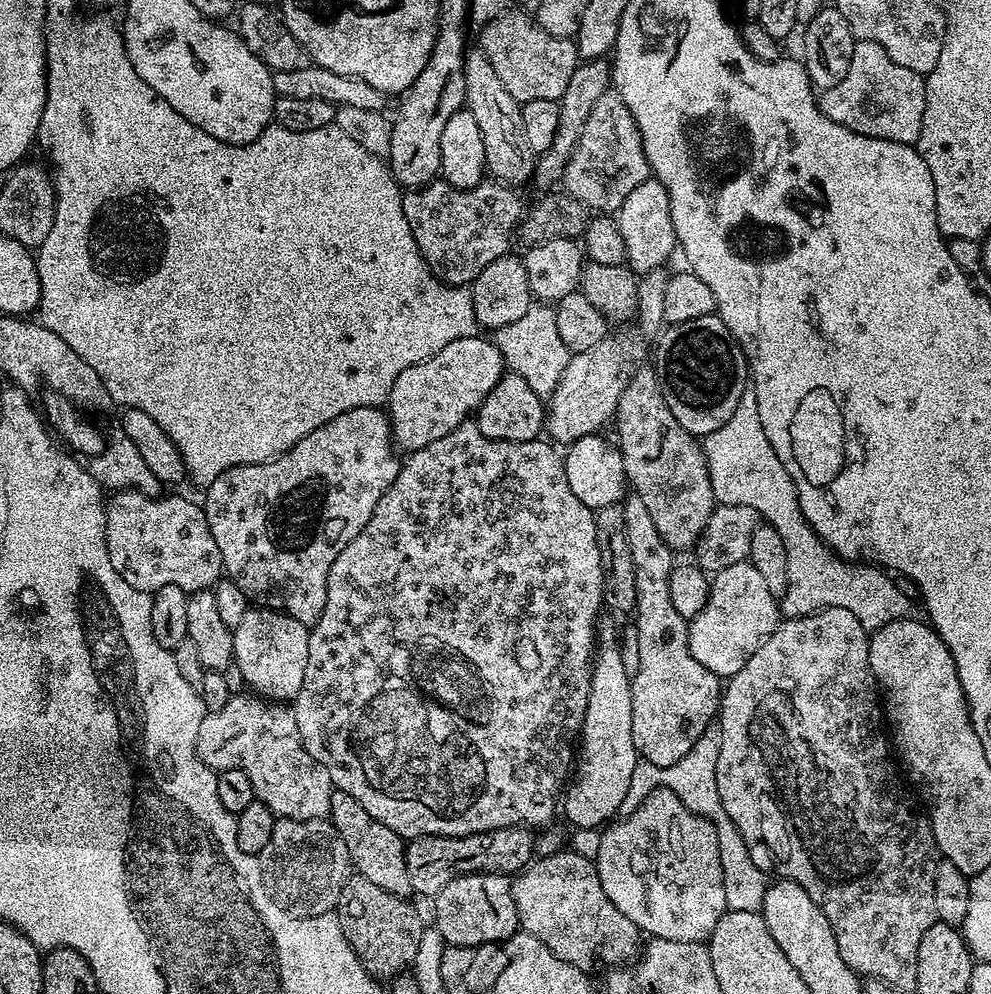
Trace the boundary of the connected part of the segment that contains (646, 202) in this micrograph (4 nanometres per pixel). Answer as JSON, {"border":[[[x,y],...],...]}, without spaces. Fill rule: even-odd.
{"border":[[[655,178],[642,182],[622,202],[620,211],[615,217],[621,230],[622,241],[625,242],[625,261],[629,268],[637,274],[654,272],[665,267],[664,263],[677,251],[674,222],[670,218],[670,198],[666,186]]]}

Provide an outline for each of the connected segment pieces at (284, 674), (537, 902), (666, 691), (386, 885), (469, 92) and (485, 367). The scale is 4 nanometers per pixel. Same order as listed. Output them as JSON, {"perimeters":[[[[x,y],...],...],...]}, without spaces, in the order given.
{"perimeters":[[[[249,607],[248,613],[242,618],[242,622],[238,622],[232,634],[234,638],[232,659],[238,670],[242,670],[245,685],[255,695],[272,702],[295,701],[297,694],[302,690],[302,677],[306,674],[309,631],[309,625],[298,622],[293,616],[287,616],[284,612],[275,612],[273,608]]],[[[565,850],[556,852],[553,856],[544,856],[541,860],[540,857],[533,859],[532,863],[512,880],[512,897],[518,910],[520,928],[538,938],[538,942],[542,942],[546,950],[562,958],[562,962],[570,962],[570,966],[585,970],[592,970],[596,963],[624,966],[635,961],[641,951],[641,931],[618,907],[611,904],[602,888],[602,882],[599,881],[595,863],[581,853]]],[[[629,491],[622,501],[624,509],[624,517],[626,518],[626,538],[628,545],[632,551],[632,561],[634,562],[634,570],[636,571],[636,607],[634,609],[636,616],[636,672],[631,673],[632,677],[632,733],[634,734],[634,746],[638,753],[639,759],[648,760],[654,766],[659,768],[669,768],[674,766],[674,762],[678,762],[682,758],[686,758],[686,754],[690,754],[690,750],[694,746],[694,742],[698,742],[698,738],[702,738],[704,732],[709,731],[713,727],[714,721],[717,719],[720,710],[720,698],[722,695],[721,677],[715,676],[710,670],[706,670],[706,666],[702,666],[702,662],[698,662],[698,658],[694,658],[694,654],[690,654],[690,646],[688,645],[688,621],[682,618],[682,614],[678,614],[678,610],[674,610],[674,602],[670,602],[670,574],[674,563],[674,550],[662,538],[662,534],[658,534],[658,526],[654,526],[654,521],[650,518],[650,513],[646,510],[642,498],[638,498],[638,494]]],[[[339,790],[332,793],[328,816],[338,834],[342,834],[342,842],[346,842],[352,867],[358,875],[366,878],[366,882],[374,882],[374,886],[382,886],[382,890],[395,896],[408,898],[413,895],[410,876],[406,874],[405,837],[390,830],[390,826],[382,826],[382,822],[370,818],[370,814],[366,814],[366,810],[362,810],[362,806],[350,798],[350,794]]],[[[469,47],[464,53],[464,69],[466,70],[466,98],[464,103],[466,110],[474,114],[478,122],[478,130],[482,130],[482,146],[486,150],[484,166],[487,175],[491,179],[500,181],[501,184],[509,186],[521,186],[527,180],[533,179],[537,153],[530,150],[526,143],[526,129],[522,126],[522,110],[520,104],[506,90],[502,78],[490,66],[490,58],[480,47]]],[[[477,334],[458,338],[454,342],[450,342],[450,346],[442,346],[442,350],[432,353],[430,358],[418,360],[414,366],[410,366],[410,370],[402,370],[402,374],[398,374],[398,382],[394,382],[394,390],[390,390],[390,394],[388,395],[386,411],[388,413],[388,421],[392,424],[392,439],[395,447],[401,453],[411,454],[422,450],[422,446],[430,446],[430,442],[438,442],[438,438],[446,438],[446,434],[450,434],[457,426],[465,423],[479,409],[481,402],[486,398],[486,394],[490,394],[490,390],[494,390],[494,386],[506,371],[504,355],[500,353],[495,342],[491,339],[483,340],[482,336]]]]}

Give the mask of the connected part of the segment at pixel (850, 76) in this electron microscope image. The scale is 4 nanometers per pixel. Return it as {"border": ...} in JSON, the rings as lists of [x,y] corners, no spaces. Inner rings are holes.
{"border":[[[857,40],[846,78],[842,78],[838,86],[823,89],[818,103],[826,118],[858,134],[915,145],[922,130],[922,114],[926,110],[924,81],[921,73],[898,66],[878,42]]]}

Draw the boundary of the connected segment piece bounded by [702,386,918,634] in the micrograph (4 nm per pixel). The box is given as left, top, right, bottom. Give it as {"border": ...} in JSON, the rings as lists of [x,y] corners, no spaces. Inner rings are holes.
{"border":[[[751,386],[742,394],[734,414],[730,414],[730,422],[726,426],[718,426],[708,436],[703,437],[702,447],[704,457],[710,470],[710,482],[714,490],[714,498],[717,504],[729,504],[730,506],[750,506],[758,510],[761,517],[767,523],[782,534],[786,542],[786,574],[788,585],[786,594],[779,601],[778,607],[787,619],[793,620],[799,616],[809,616],[823,608],[845,608],[862,622],[862,626],[869,634],[880,628],[899,625],[901,622],[912,622],[918,612],[918,604],[911,600],[898,585],[893,577],[883,567],[873,566],[867,562],[851,566],[834,555],[821,540],[816,537],[812,527],[804,521],[804,515],[798,502],[798,494],[790,474],[786,474],[786,466],[778,462],[778,454],[774,454],[774,446],[766,438],[766,430],[762,430],[762,422],[758,418],[758,398]]]}

